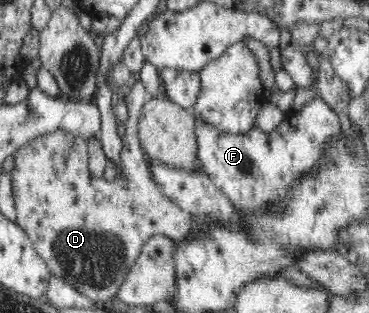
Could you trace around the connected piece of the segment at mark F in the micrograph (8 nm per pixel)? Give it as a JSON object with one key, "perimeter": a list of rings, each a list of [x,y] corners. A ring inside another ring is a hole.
{"perimeter":[[[319,95],[301,110],[285,113],[279,127],[269,133],[255,126],[247,133],[234,134],[221,131],[203,122],[201,118],[194,119],[193,122],[198,141],[198,158],[203,172],[231,200],[237,210],[255,210],[255,212],[282,210],[288,200],[290,187],[303,176],[314,172],[324,162],[322,159],[328,145],[341,134],[338,115]]]}

